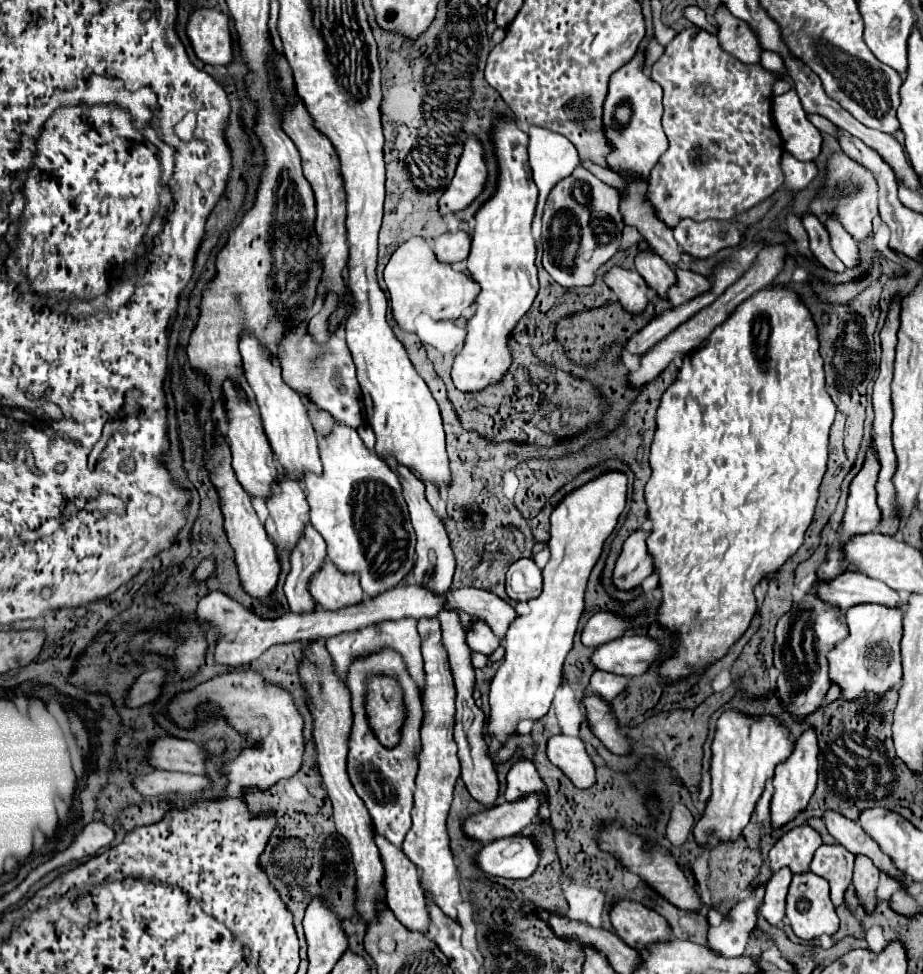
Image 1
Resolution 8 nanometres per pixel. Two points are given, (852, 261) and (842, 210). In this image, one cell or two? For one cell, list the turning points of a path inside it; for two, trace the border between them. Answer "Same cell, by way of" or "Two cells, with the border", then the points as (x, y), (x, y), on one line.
Two cells, with the border (825, 224), (825, 222), (827, 222), (829, 218), (837, 219), (841, 223), (841, 226), (854, 238), (854, 241), (857, 242)

